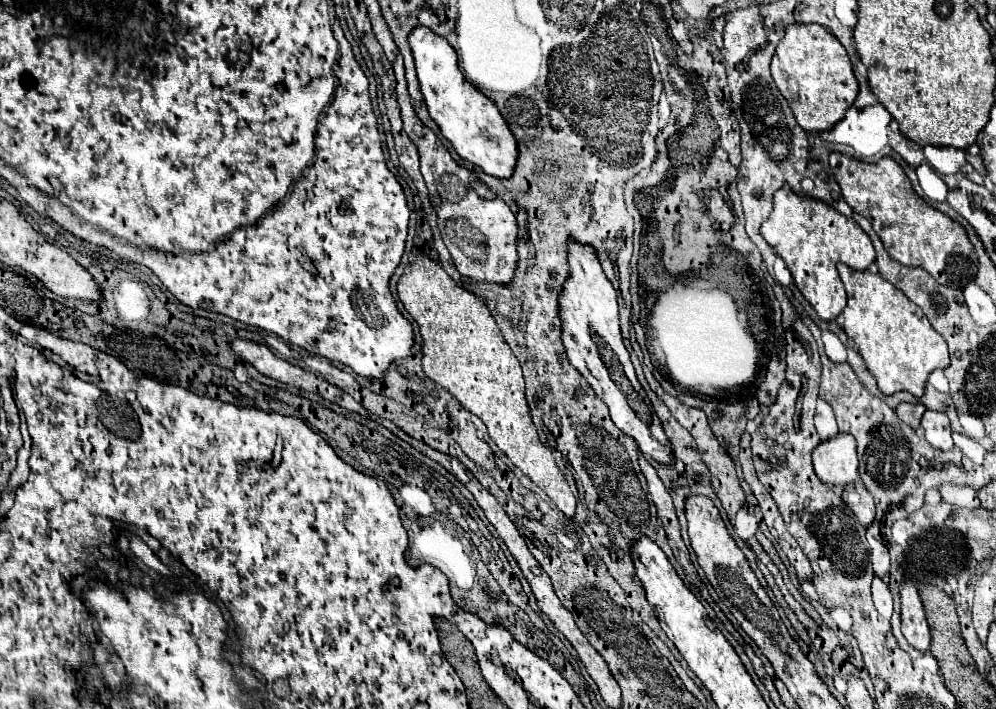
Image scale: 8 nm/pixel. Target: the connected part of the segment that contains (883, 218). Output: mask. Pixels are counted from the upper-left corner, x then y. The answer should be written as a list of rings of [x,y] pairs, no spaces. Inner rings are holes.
[[[832,152],[830,170],[848,206],[870,220],[890,258],[910,268],[924,268],[928,274],[938,278],[938,282],[952,288],[964,288],[974,280],[974,274],[978,272],[978,258],[966,230],[940,210],[928,206],[912,190],[908,176],[890,156],[870,164]]]

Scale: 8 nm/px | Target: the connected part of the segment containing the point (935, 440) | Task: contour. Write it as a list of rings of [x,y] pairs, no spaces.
[[[926,410],[922,416],[922,428],[926,440],[938,450],[952,450],[952,434],[950,434],[950,420],[942,412]]]

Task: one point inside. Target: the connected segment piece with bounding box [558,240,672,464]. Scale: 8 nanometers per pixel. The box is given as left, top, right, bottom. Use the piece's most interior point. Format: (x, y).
(587, 306)

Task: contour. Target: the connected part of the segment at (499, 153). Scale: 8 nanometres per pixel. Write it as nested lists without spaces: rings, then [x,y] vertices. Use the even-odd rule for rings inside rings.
[[[416,26],[408,36],[408,44],[416,62],[416,74],[420,80],[420,90],[424,94],[424,102],[442,136],[464,160],[482,168],[490,176],[508,178],[514,172],[518,150],[516,140],[502,120],[496,104],[462,76],[456,52],[448,44],[448,40],[434,34],[426,26]]]

